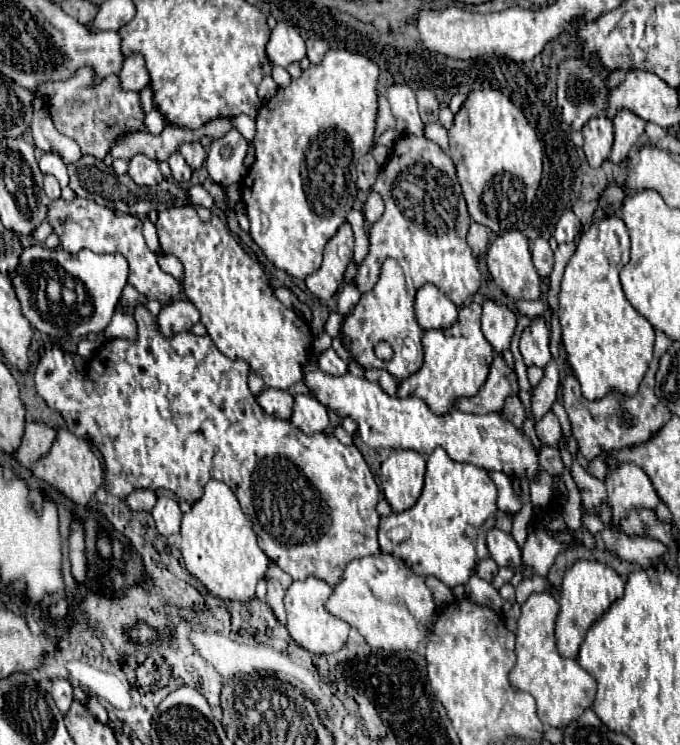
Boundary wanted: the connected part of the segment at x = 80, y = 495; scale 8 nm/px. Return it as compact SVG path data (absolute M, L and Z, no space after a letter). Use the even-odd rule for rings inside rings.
M58 429L58 439L54 441L54 447L50 449L50 453L46 457L42 457L38 463L34 463L34 467L30 467L30 471L46 481L48 485L52 485L54 489L58 489L60 493L64 493L68 499L72 499L76 505L86 505L96 489L102 485L102 465L98 461L98 457L94 455L94 451L90 449L90 445L72 435L68 429Z

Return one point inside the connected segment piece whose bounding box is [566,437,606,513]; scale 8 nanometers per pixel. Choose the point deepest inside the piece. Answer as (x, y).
(593, 492)

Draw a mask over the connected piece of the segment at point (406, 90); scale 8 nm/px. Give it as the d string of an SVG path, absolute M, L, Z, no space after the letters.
M392 85L388 87L388 101L392 113L396 119L396 129L400 133L414 133L422 135L424 133L424 123L418 115L416 107L416 95L408 85Z

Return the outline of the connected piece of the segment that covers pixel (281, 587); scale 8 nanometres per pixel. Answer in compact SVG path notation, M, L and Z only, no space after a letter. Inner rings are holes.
M270 563L270 569L266 573L266 585L268 585L268 595L266 595L266 605L272 609L274 617L284 625L286 623L286 611L282 605L286 589L292 585L292 577L284 573L276 563Z

